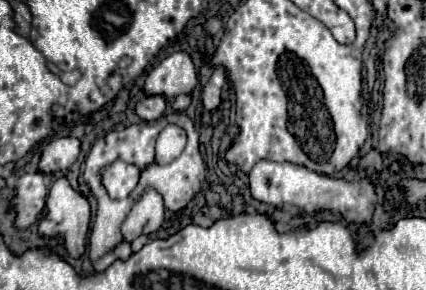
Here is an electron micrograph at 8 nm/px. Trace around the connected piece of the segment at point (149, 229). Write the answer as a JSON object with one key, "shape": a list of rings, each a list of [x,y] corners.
{"shape":[[[145,190],[121,226],[123,240],[131,244],[141,234],[149,236],[157,232],[163,224],[163,214],[165,214],[163,198],[155,190]]]}

